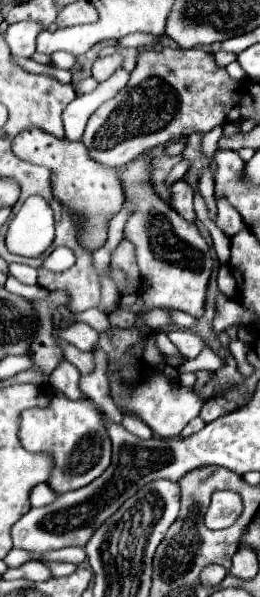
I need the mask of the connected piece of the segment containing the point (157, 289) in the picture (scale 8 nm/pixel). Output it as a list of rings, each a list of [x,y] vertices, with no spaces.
[[[150,152],[140,154],[122,172],[120,182],[124,186],[126,202],[134,204],[138,210],[130,214],[124,226],[124,238],[134,244],[136,260],[140,266],[144,290],[142,300],[146,308],[176,308],[194,318],[204,312],[204,296],[208,278],[212,272],[212,258],[208,244],[202,238],[196,224],[180,218],[152,188],[150,180]]]

